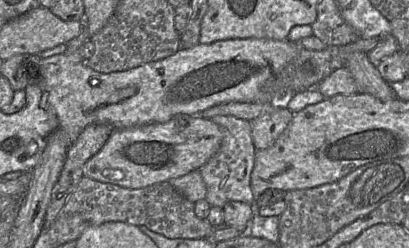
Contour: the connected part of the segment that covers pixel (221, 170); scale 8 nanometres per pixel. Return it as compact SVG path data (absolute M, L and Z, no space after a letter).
M217 115L212 118L224 132L218 151L200 169L207 188L206 200L211 206L222 208L232 201L245 202L252 205L255 198L251 189L251 175L255 156L258 151L252 140L251 121L228 115Z

